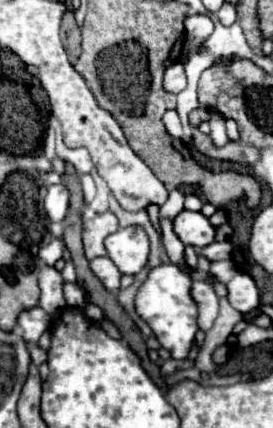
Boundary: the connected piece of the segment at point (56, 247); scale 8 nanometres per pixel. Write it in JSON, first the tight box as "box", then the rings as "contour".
{"box":[39,239,63,267],"contour":[[[53,239],[49,245],[39,249],[39,257],[49,267],[53,267],[57,263],[57,259],[61,259],[61,255],[63,255],[63,241],[61,239]]]}

